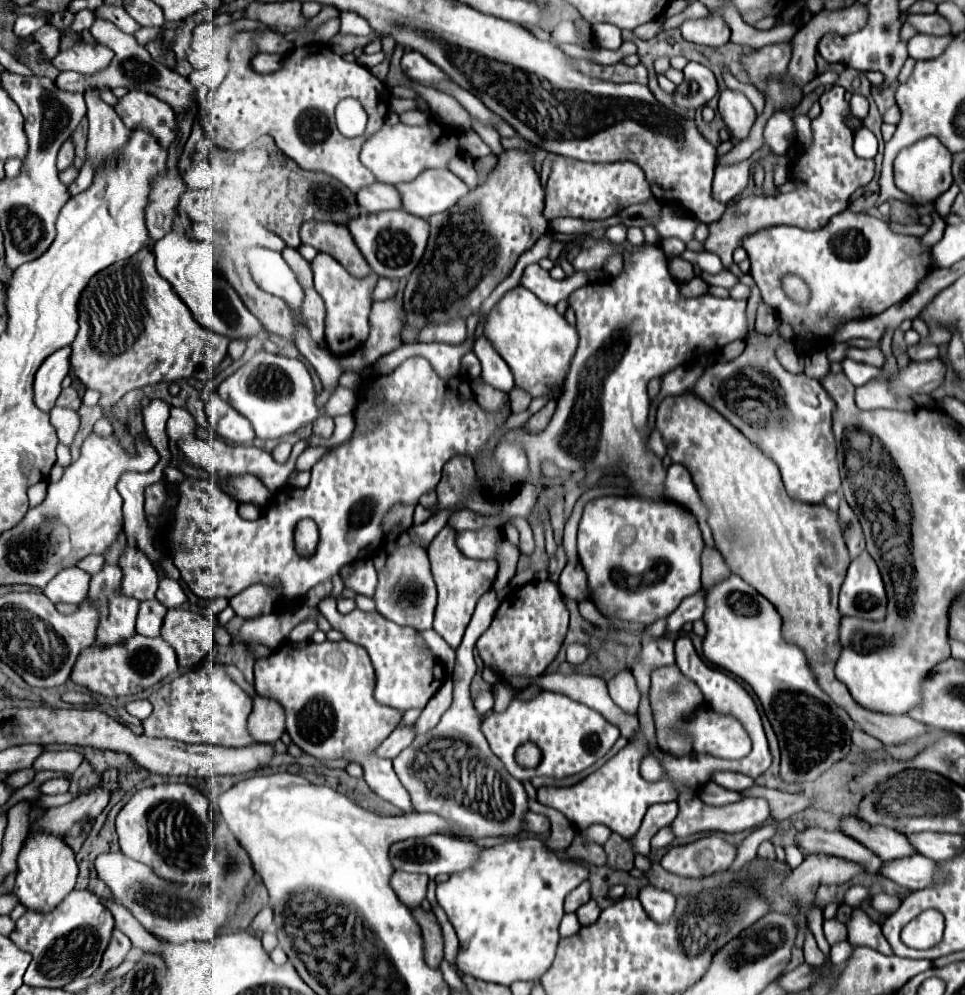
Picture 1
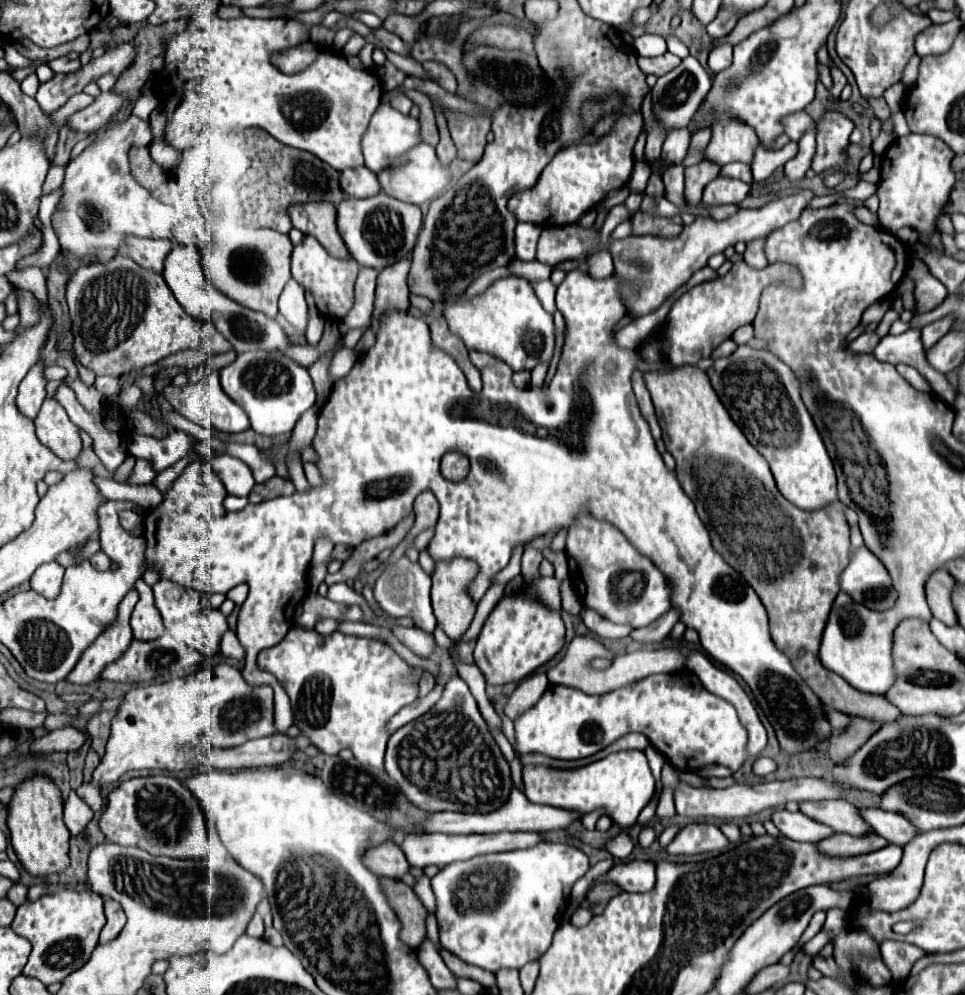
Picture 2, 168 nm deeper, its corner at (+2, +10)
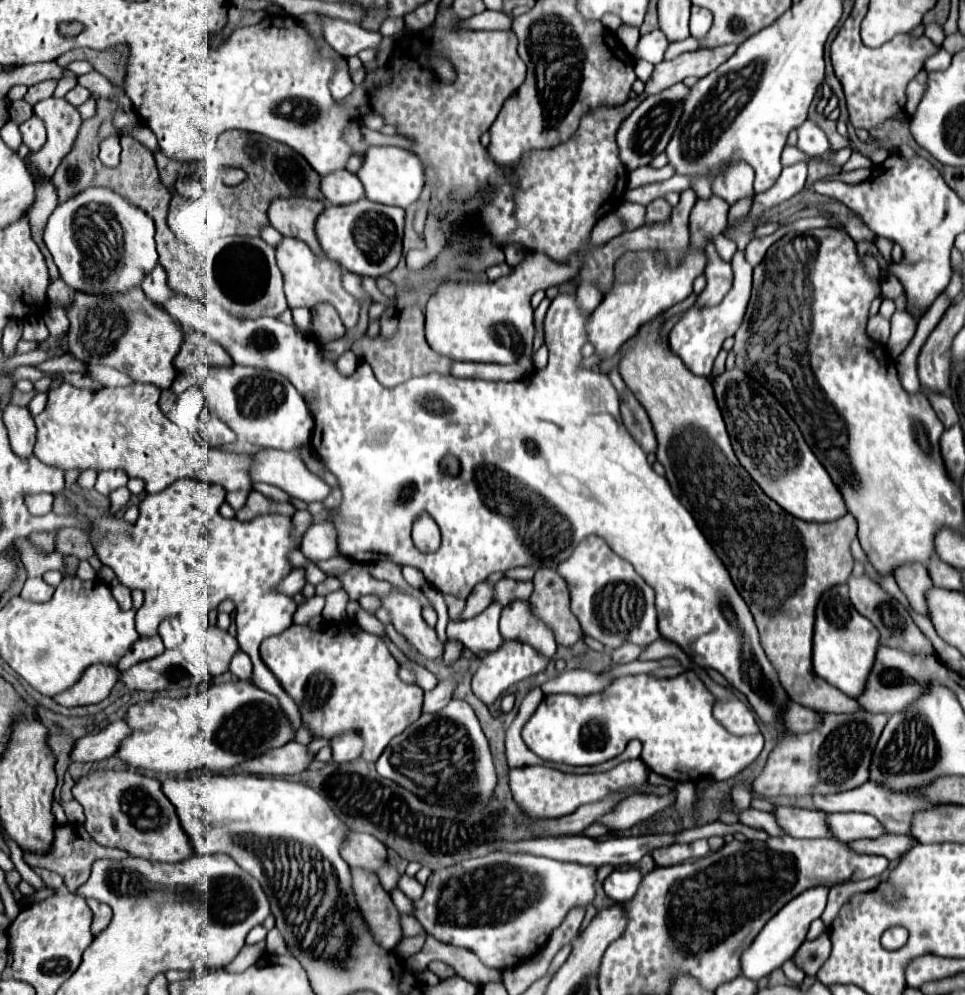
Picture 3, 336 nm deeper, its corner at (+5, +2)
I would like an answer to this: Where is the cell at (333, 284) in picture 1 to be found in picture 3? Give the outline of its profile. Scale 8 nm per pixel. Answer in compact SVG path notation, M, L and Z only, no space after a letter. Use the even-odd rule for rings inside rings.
M284 236L276 244L274 250L276 250L278 268L284 276L284 292L286 292L286 300L288 300L290 308L298 308L298 306L312 308L320 302L328 302L338 310L340 320L346 326L346 330L356 326L360 304L354 296L350 296L342 288L342 282L340 282L342 270L334 260L330 260L326 256L316 256L314 252L310 252L310 248L306 248L306 244L302 244L302 240L296 240L296 238L290 238L290 236Z

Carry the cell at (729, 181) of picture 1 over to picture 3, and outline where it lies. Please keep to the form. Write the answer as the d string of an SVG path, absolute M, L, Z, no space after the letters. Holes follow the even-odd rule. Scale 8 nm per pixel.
M712 196L710 200L698 200L690 212L690 246L694 250L704 250L714 236L722 234L728 228L728 204Z

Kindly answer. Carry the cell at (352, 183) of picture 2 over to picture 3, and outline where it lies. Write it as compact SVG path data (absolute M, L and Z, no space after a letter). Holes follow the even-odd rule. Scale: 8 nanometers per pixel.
M334 170L320 180L320 190L330 204L350 204L364 198L358 176L348 170Z

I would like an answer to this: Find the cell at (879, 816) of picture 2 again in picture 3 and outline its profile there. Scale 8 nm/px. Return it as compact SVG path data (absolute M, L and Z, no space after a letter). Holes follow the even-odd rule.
M848 812L848 814L826 814L826 826L830 834L844 844L860 840L860 838L878 838L884 834L882 824L870 814L858 814L858 812Z

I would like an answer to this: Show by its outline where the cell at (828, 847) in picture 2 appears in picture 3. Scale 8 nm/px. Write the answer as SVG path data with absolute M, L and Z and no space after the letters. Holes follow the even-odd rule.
M884 834L874 840L854 840L848 846L862 854L880 854L886 856L890 862L898 860L902 854L906 854L912 846L912 836L896 836L896 834Z

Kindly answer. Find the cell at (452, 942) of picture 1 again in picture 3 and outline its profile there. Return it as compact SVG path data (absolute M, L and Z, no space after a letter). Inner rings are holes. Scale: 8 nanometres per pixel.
M406 874L400 878L398 888L400 888L410 900L418 900L418 898L422 896L422 892L424 892L424 886L422 886L416 878L410 878L410 876L406 876Z

